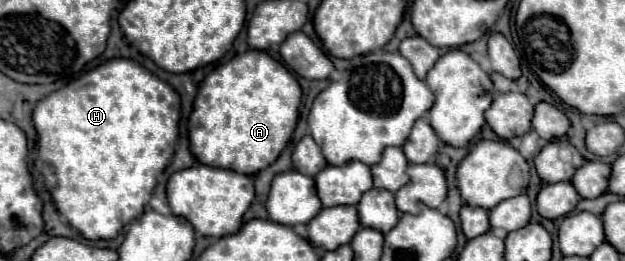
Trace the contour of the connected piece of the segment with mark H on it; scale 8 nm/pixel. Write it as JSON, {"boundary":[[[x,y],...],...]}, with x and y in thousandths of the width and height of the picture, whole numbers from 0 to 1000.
{"boundary":[[[205,222],[173,230],[163,253],[157,253],[144,276],[131,284],[128,299],[115,307],[102,337],[96,337],[96,345],[77,360],[74,375],[67,375],[58,398],[54,429],[51,429],[51,467],[54,467],[58,513],[61,513],[61,605],[64,605],[64,621],[77,628],[86,651],[90,705],[77,705],[77,720],[80,720],[80,743],[83,743],[83,766],[86,766],[93,812],[109,843],[109,858],[118,866],[141,920],[176,920],[176,912],[186,912],[189,889],[208,843],[214,843],[221,820],[227,820],[230,797],[234,797],[230,782],[237,782],[237,766],[243,751],[243,728],[250,713],[250,674],[269,636],[269,621],[278,590],[278,559],[282,559],[282,529],[285,529],[285,452],[288,452],[288,368],[282,360],[282,345],[272,322],[250,299],[230,253],[224,253],[224,245],[218,245]]]}

